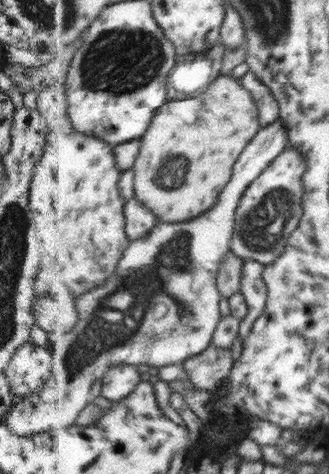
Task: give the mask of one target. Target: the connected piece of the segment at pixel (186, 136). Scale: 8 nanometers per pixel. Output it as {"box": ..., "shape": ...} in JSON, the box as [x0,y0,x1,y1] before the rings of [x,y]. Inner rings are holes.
{"box":[135,76,262,223],"shape":[[[221,76],[207,91],[195,96],[195,99],[173,100],[165,107],[158,109],[154,117],[155,125],[142,137],[143,145],[135,164],[136,197],[156,212],[165,223],[181,223],[195,219],[211,211],[234,179],[234,169],[247,147],[262,130],[260,109],[250,89],[242,84],[239,78]]]}

